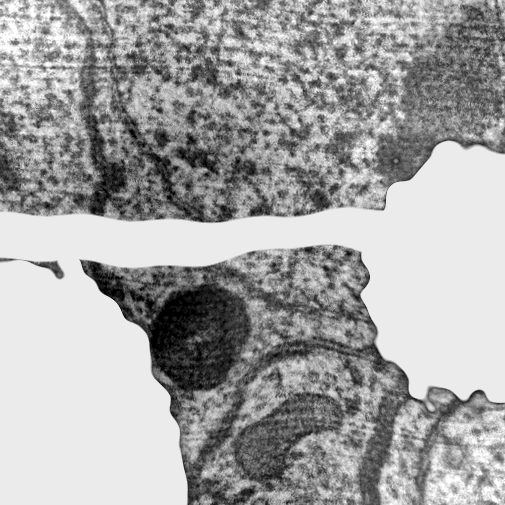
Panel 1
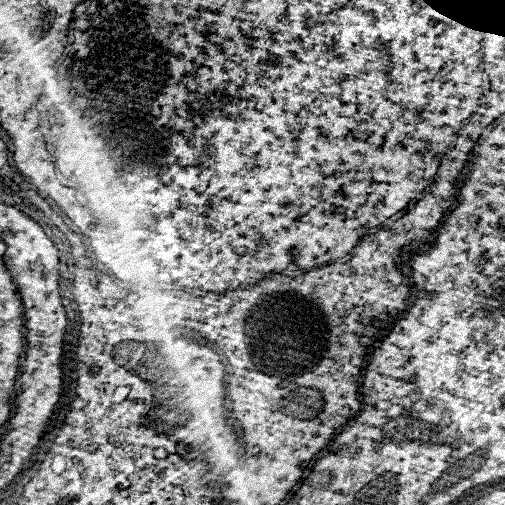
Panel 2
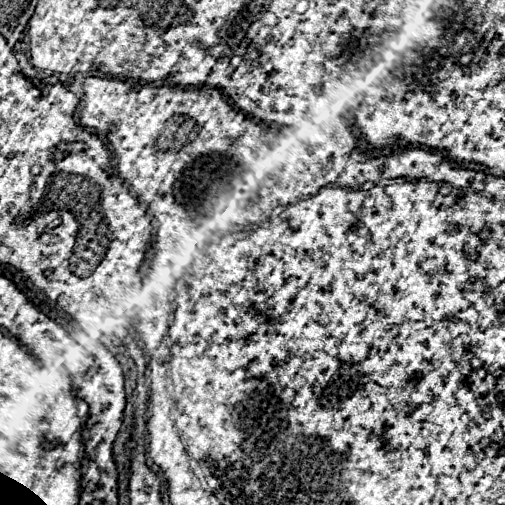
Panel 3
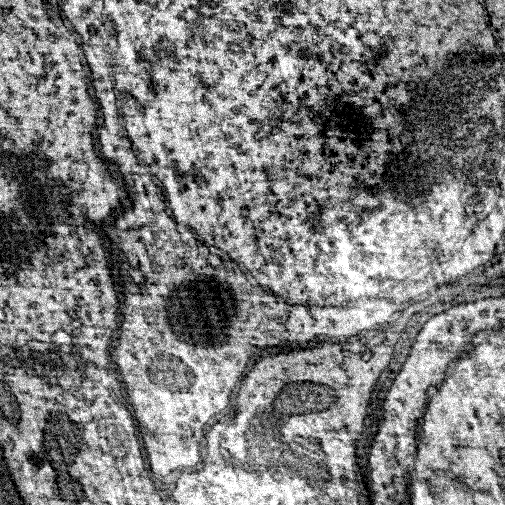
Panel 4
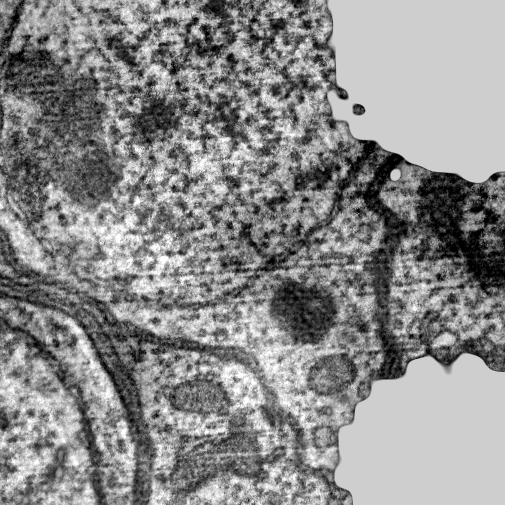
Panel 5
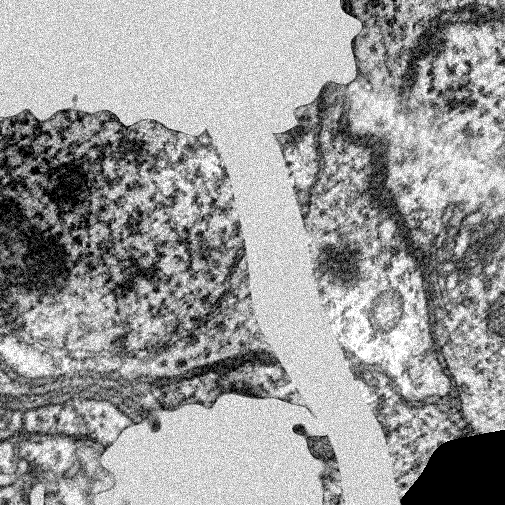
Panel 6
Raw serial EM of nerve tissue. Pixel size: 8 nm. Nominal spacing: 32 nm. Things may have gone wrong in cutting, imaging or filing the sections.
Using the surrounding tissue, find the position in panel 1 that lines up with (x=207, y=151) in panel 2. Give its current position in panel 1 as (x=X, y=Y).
(x=341, y=145)

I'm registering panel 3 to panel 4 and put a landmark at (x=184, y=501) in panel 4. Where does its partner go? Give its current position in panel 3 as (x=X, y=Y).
(x=50, y=92)

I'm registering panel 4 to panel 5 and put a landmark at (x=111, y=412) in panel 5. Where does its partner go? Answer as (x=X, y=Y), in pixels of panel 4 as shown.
(x=393, y=412)

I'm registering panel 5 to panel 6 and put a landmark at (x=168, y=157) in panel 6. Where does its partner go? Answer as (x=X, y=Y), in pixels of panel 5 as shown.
(x=253, y=142)

